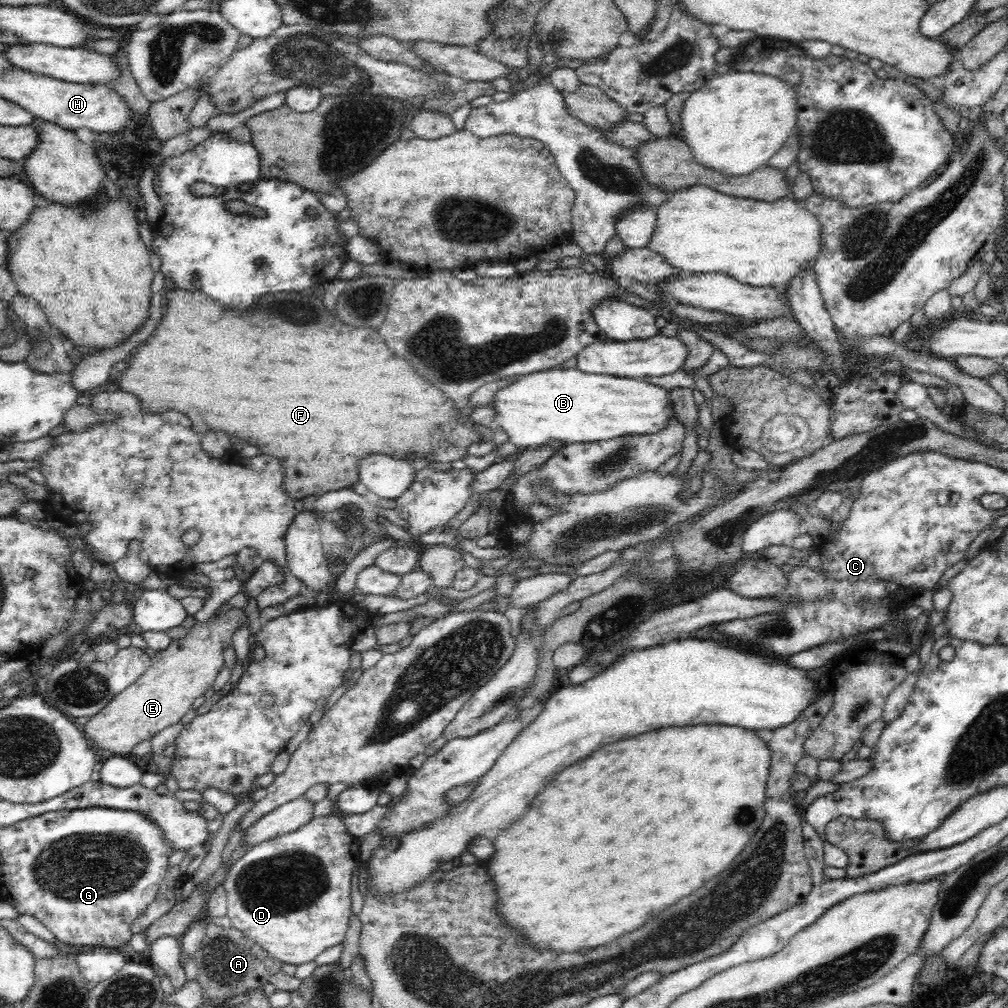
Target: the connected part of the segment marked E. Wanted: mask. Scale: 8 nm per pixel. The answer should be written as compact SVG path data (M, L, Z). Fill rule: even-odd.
M220 606L208 621L204 623L196 621L186 636L172 639L164 650L150 652L151 665L148 670L134 684L120 692L98 714L91 716L89 722L85 724L83 733L90 743L98 749L106 748L115 755L126 756L139 742L151 740L156 733L180 722L190 709L202 701L204 694L213 688L217 674L224 668L224 653L228 647L233 646L234 634L244 626L250 628L250 620L244 609L240 609L239 606L232 607L232 609L222 611Z

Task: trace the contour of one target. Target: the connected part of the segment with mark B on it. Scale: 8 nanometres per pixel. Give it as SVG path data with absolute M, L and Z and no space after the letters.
M554 367L516 377L510 384L499 388L488 404L494 409L491 427L502 430L505 440L515 444L520 451L550 441L598 442L624 434L652 434L660 430L668 416L673 414L669 392L659 386L642 379L586 374L576 367Z

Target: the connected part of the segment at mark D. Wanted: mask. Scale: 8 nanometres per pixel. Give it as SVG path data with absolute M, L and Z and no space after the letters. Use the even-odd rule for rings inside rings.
M343 817L313 818L299 830L262 842L234 862L225 878L227 916L232 927L257 942L270 956L286 964L304 964L345 939L350 924L350 878L359 860L360 841L351 835Z

